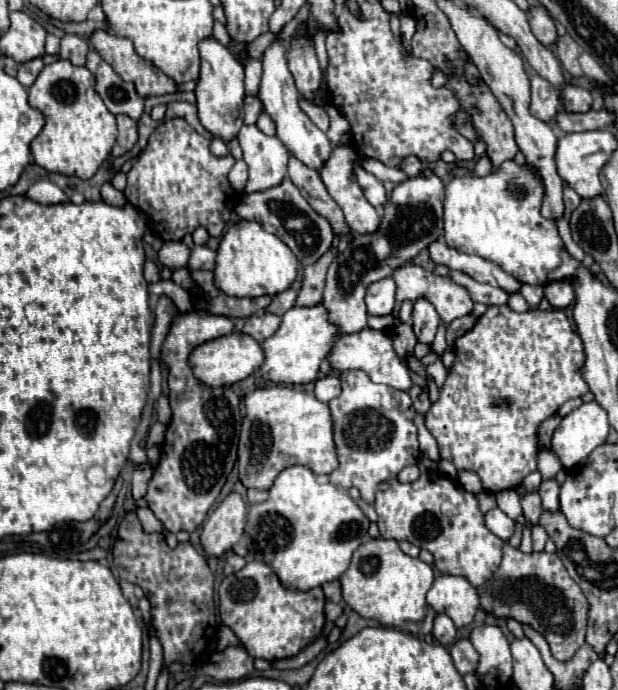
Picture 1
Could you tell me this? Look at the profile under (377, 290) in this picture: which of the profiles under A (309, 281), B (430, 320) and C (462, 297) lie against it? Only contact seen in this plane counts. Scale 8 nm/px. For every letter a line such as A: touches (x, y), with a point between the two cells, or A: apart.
A: apart
B: apart
C: touches (395, 289)

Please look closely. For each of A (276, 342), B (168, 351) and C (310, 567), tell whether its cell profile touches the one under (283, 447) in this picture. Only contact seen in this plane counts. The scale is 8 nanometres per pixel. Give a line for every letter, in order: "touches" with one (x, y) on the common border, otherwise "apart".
A: touches (287, 384)
B: touches (239, 429)
C: touches (293, 465)

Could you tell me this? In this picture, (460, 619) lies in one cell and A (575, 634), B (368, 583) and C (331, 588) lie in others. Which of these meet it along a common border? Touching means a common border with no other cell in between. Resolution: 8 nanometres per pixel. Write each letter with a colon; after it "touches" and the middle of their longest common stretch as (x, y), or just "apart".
A: touches (478, 598)
B: touches (426, 594)
C: apart

